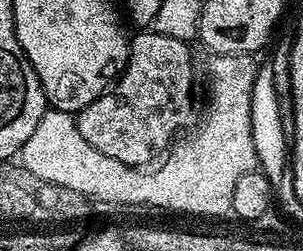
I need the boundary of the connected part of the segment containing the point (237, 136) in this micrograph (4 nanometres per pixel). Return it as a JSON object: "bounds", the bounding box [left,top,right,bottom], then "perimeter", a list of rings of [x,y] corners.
{"bounds":[22,54,258,217],"perimeter":[[[248,54],[213,55],[211,59],[208,64],[208,113],[204,121],[202,116],[200,129],[193,136],[185,135],[173,143],[163,157],[161,168],[141,170],[106,158],[106,154],[94,150],[94,146],[82,138],[73,113],[55,110],[45,111],[34,134],[26,138],[22,149],[23,166],[40,179],[119,206],[143,205],[149,209],[189,212],[192,216],[227,217],[232,210],[238,178],[253,171],[258,164],[250,120],[251,94],[258,64]]]}

